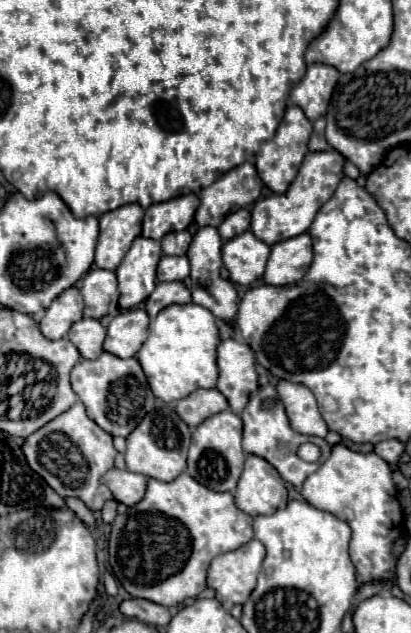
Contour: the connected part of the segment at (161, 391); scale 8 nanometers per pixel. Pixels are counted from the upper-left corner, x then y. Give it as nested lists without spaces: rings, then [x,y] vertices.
[[[195,303],[169,305],[149,325],[149,337],[143,343],[137,359],[149,379],[155,397],[173,403],[195,391],[197,387],[213,387],[219,377],[217,345],[219,331],[215,315]]]

